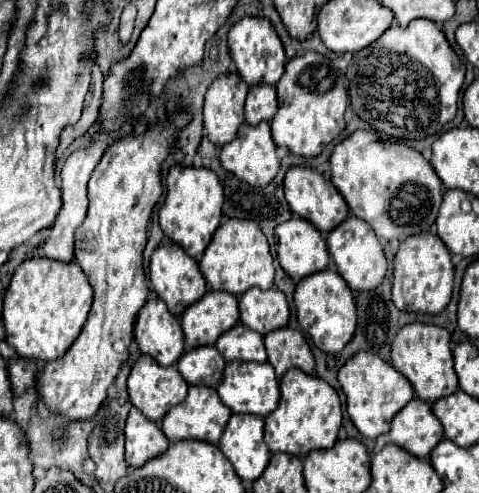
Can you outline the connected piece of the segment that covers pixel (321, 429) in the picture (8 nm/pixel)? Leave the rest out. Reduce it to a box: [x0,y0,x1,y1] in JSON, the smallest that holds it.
[264,367,342,457]

